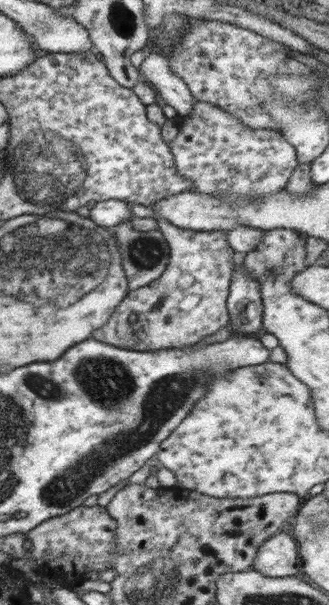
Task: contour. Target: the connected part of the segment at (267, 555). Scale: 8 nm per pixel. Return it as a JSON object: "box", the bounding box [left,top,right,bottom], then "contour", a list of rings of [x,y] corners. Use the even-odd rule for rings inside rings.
{"box":[252,528,299,577],"contour":[[[288,528],[278,531],[259,546],[252,569],[266,577],[295,576],[299,546]]]}

